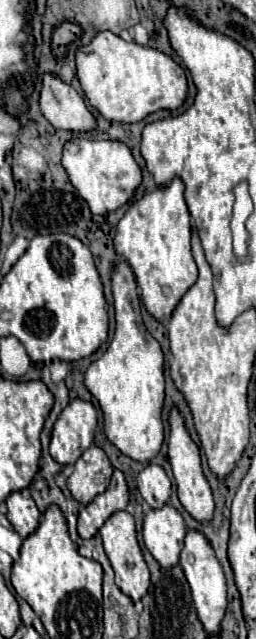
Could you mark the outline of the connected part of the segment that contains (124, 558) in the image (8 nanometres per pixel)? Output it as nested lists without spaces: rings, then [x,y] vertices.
[[[117,511],[113,513],[105,525],[99,529],[99,535],[103,537],[103,547],[105,553],[113,565],[115,571],[115,583],[119,585],[119,589],[129,595],[133,601],[139,601],[141,597],[147,595],[149,589],[149,569],[143,561],[143,553],[141,547],[137,543],[137,535],[135,535],[135,521],[127,511]]]

